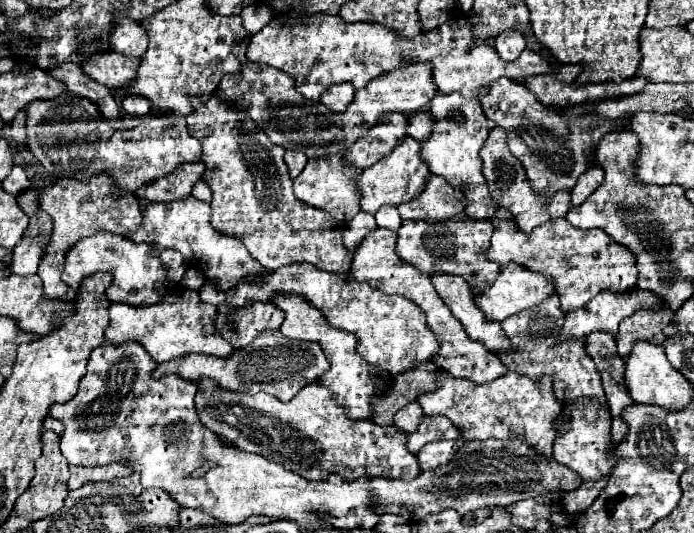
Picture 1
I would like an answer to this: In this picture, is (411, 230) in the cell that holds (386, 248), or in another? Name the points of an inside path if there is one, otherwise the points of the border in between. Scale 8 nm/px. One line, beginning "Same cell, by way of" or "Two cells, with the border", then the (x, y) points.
Two cells, with the border (397, 232), (396, 253), (400, 256), (400, 259), (410, 263), (410, 265), (416, 267), (417, 270), (423, 271), (425, 274), (431, 274)

